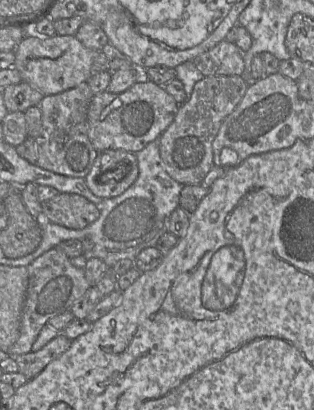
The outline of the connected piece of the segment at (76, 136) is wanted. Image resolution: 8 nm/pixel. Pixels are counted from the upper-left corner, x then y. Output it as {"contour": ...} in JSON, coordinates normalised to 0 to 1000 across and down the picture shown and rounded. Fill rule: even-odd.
{"contour":[[[280,200],[175,232],[137,234],[127,249],[134,317],[111,337],[115,402],[223,432],[271,434],[287,420],[312,368],[280,332],[280,266],[299,229]]]}

